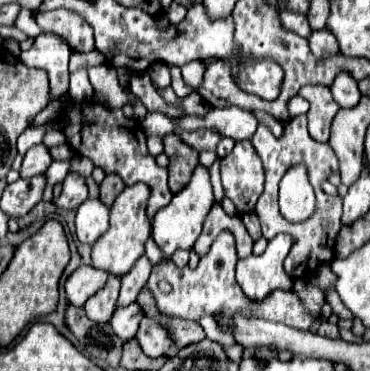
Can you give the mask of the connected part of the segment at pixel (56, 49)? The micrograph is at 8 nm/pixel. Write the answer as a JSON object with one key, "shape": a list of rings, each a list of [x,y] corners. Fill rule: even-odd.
{"shape":[[[56,34],[38,36],[32,48],[22,52],[20,56],[24,66],[48,72],[50,102],[62,100],[68,92],[68,58],[70,58],[70,48],[66,40]]]}

